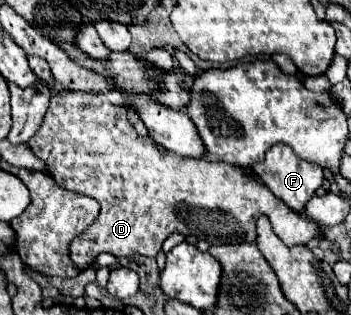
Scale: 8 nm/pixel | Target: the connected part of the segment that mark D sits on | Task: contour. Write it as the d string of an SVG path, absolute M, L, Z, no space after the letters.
M55 91L43 125L29 141L29 149L47 165L49 175L51 171L57 175L51 175L55 183L59 183L67 191L89 195L101 205L95 223L91 223L85 233L77 235L69 243L69 257L79 269L87 269L99 253L111 253L115 257L155 257L161 251L163 241L173 233L203 239L209 245L255 243L255 221L259 215L269 217L273 231L289 247L297 243L309 243L319 233L319 225L315 221L291 211L261 181L249 177L237 165L213 163L205 157L181 157L157 145L149 135L137 135L127 121L127 109L123 105L113 105L105 93Z

